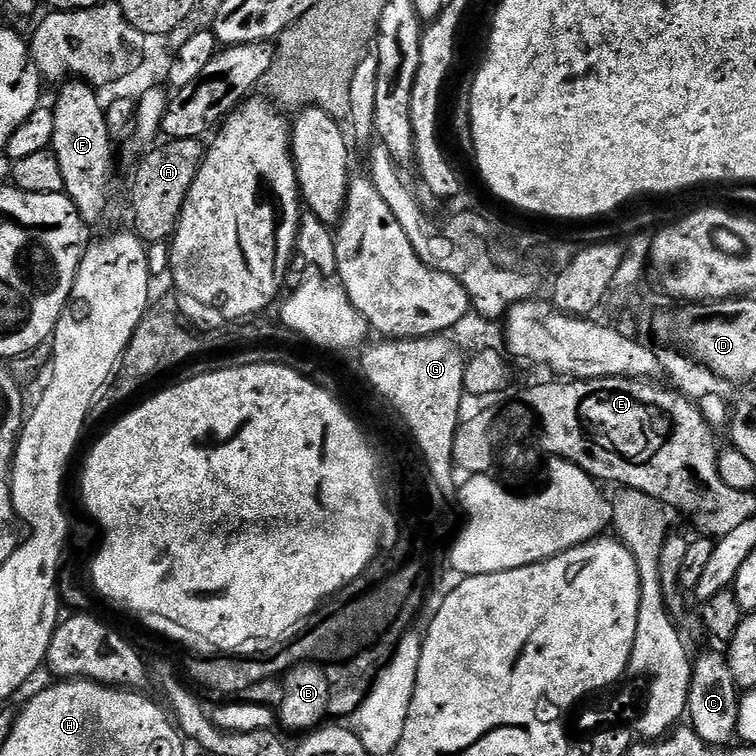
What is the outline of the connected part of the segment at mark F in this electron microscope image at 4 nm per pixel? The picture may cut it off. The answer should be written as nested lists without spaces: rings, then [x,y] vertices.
[[[79,78],[69,79],[59,85],[60,93],[56,96],[56,104],[52,108],[54,114],[54,138],[50,151],[58,158],[58,166],[62,166],[62,182],[64,192],[84,219],[85,225],[96,224],[108,212],[108,203],[112,200],[112,148],[114,141],[110,138],[110,130],[104,117],[105,105],[100,104],[100,96],[95,87],[85,84]]]

